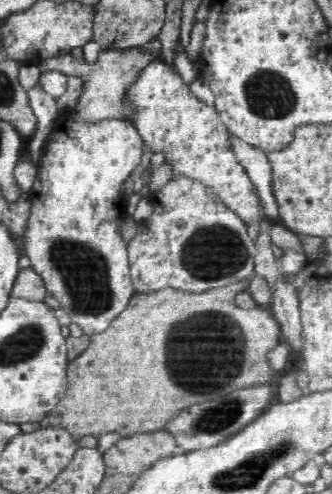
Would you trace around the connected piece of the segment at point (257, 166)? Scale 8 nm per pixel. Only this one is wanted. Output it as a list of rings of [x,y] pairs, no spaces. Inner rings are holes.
[[[229,132],[229,147],[232,148],[240,167],[248,174],[253,190],[260,198],[265,217],[271,223],[280,223],[279,206],[277,205],[272,186],[272,167],[265,152]]]

